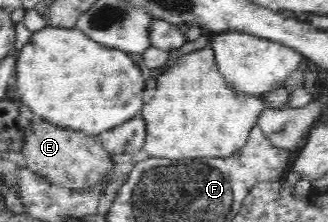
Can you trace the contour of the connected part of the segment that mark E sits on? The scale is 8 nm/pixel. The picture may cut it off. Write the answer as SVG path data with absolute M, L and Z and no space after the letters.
M35 118L31 122L25 121L22 129L21 151L26 159L25 167L38 177L43 177L47 183L68 189L83 189L100 182L104 175L109 174L109 171L113 169L114 163L110 158L111 154L92 134L70 127L59 126L59 124L49 122L45 118Z

